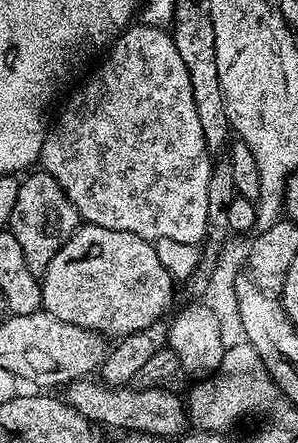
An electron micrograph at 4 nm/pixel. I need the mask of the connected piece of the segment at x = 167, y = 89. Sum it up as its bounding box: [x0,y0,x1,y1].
[38,24,213,246]

